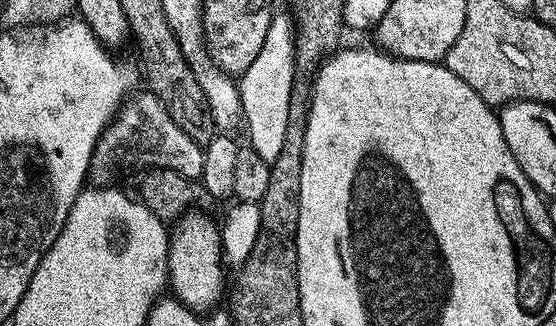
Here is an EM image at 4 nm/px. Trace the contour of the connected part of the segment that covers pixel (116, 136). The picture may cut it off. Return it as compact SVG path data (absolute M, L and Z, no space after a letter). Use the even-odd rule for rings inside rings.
M145 94L138 96L132 103L127 102L98 139L90 162L89 178L93 186L111 186L117 171L134 166L179 171L186 179L201 180L204 169L203 144L197 143L192 136L184 133L184 129L180 129L180 125L176 125L157 95Z

